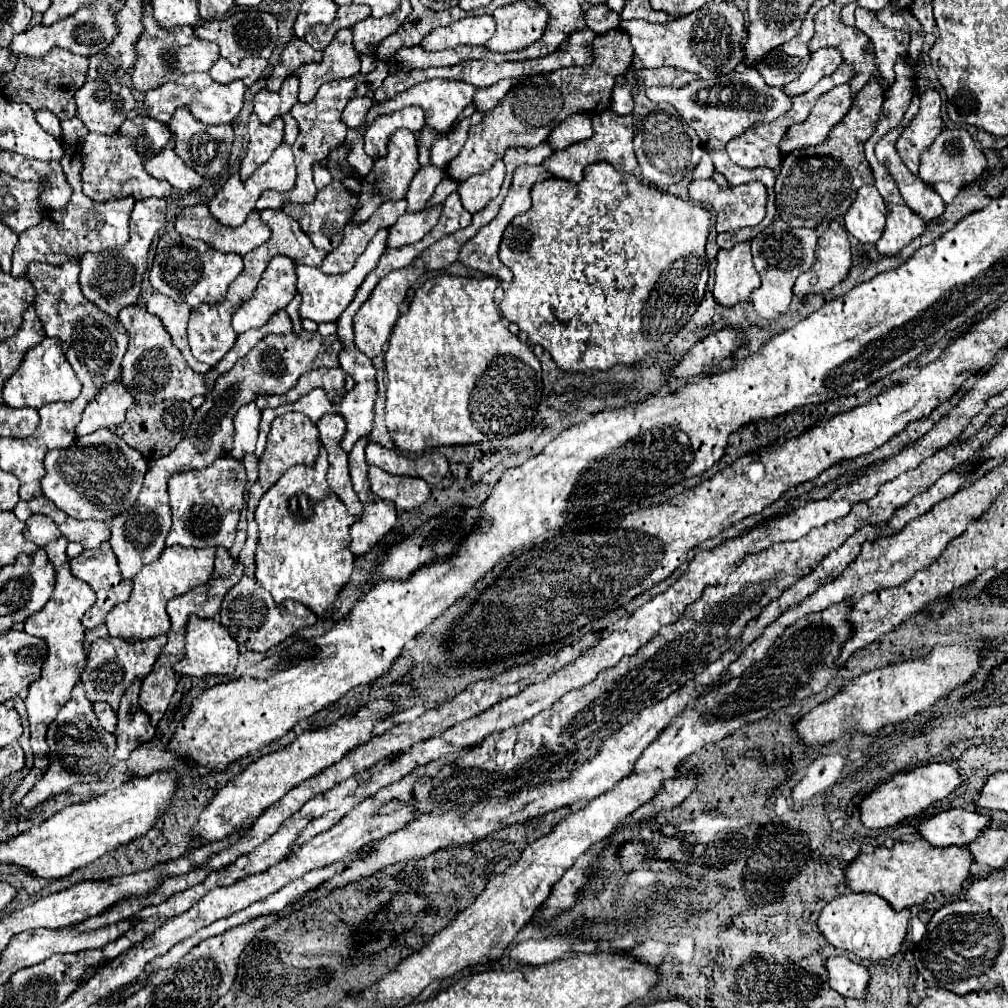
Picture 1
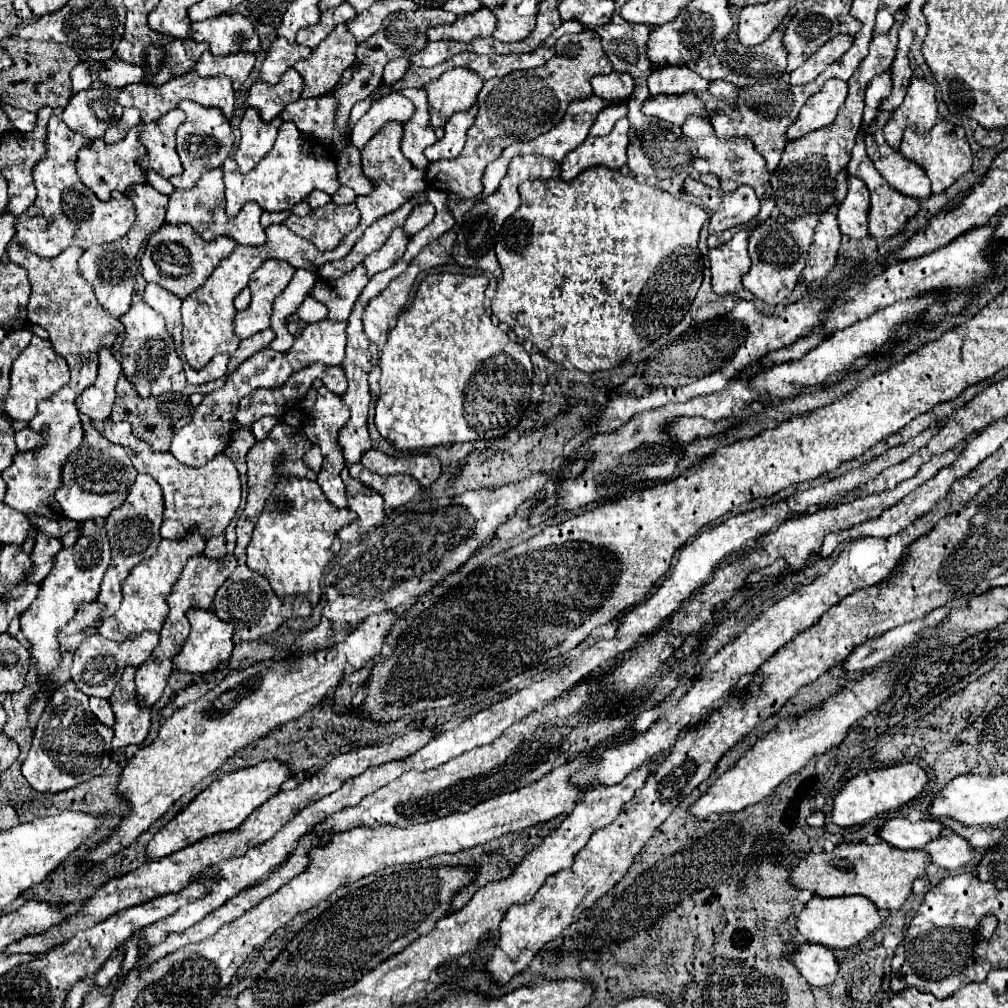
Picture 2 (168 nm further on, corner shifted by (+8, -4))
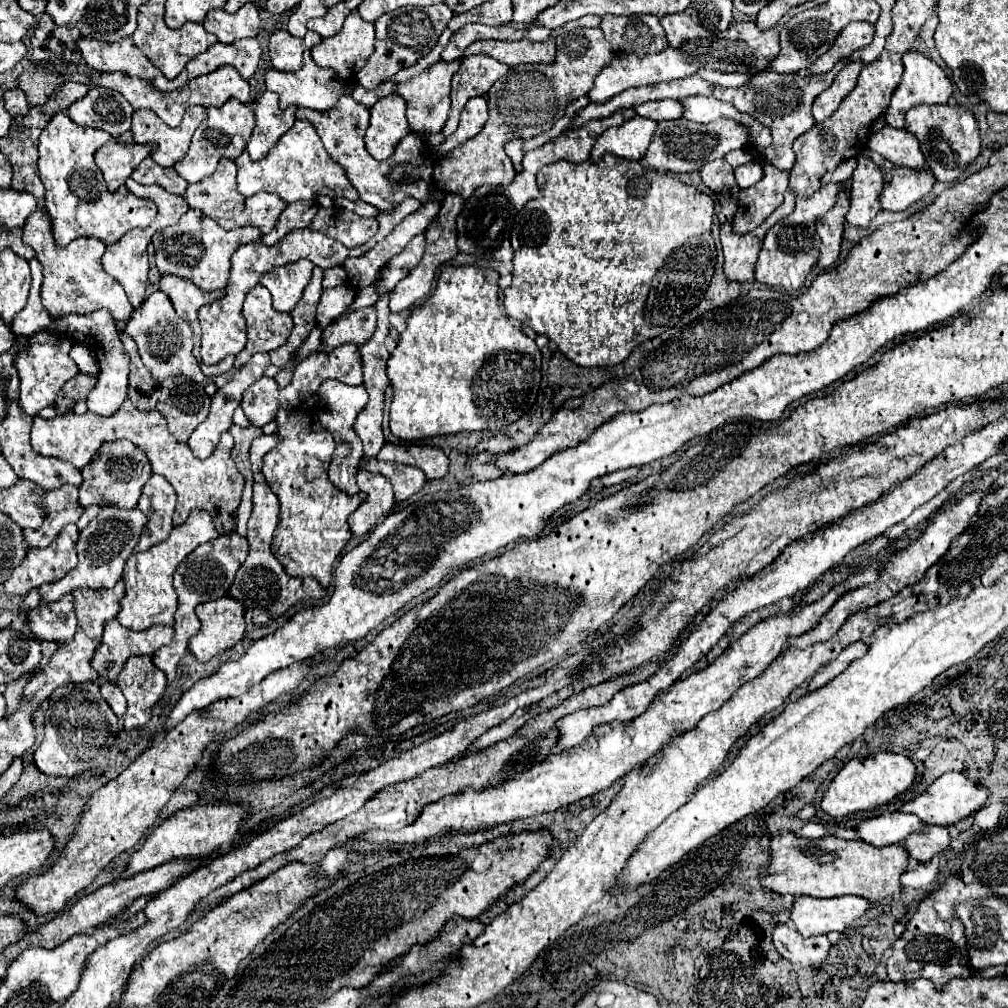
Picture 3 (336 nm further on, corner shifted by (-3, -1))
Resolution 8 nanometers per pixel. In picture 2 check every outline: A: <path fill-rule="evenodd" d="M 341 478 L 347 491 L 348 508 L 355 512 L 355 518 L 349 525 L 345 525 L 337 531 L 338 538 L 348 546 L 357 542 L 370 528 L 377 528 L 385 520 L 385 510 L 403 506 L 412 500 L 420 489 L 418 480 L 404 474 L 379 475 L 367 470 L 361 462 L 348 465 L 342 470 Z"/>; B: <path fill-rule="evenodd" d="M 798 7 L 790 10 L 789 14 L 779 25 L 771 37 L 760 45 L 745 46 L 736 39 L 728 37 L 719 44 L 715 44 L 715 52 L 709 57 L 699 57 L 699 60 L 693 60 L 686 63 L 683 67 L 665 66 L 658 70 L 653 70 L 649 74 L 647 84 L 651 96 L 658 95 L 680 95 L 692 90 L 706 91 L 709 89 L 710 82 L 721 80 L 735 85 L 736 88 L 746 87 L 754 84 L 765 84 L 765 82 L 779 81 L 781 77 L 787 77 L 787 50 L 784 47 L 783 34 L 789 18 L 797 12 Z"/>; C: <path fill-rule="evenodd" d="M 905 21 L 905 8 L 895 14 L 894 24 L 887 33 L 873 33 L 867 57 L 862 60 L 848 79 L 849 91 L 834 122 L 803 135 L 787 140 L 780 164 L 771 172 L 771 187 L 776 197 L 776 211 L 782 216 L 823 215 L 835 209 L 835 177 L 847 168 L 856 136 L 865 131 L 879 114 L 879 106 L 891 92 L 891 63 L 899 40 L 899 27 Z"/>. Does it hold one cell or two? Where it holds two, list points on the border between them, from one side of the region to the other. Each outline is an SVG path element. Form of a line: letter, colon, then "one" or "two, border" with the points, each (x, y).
A: two, border (349, 465), (347, 467), (348, 473), (363, 484), (373, 488), (382, 497), (386, 508)
B: two, border (683, 66), (693, 70), (709, 82)
C: two, border (889, 71), (877, 73), (868, 82), (864, 93), (864, 107), (860, 126), (862, 130)

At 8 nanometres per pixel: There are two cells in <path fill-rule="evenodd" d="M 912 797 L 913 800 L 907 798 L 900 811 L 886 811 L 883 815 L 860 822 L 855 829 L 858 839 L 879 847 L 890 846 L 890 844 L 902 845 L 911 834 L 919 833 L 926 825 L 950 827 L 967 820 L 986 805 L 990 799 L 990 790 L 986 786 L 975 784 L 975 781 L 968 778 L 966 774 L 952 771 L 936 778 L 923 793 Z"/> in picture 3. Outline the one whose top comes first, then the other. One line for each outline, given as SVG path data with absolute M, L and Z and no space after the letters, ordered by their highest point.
M946 772L943 776L936 778L933 784L930 784L921 794L913 795L913 800L907 798L900 811L906 814L914 814L926 825L941 827L950 827L962 820L967 820L975 812L981 810L988 799L990 799L990 790L986 786L975 784L974 780L968 778L962 772Z
M886 811L883 815L863 820L855 830L861 841L883 847L890 844L902 845L911 834L919 833L924 826L926 824L914 814Z

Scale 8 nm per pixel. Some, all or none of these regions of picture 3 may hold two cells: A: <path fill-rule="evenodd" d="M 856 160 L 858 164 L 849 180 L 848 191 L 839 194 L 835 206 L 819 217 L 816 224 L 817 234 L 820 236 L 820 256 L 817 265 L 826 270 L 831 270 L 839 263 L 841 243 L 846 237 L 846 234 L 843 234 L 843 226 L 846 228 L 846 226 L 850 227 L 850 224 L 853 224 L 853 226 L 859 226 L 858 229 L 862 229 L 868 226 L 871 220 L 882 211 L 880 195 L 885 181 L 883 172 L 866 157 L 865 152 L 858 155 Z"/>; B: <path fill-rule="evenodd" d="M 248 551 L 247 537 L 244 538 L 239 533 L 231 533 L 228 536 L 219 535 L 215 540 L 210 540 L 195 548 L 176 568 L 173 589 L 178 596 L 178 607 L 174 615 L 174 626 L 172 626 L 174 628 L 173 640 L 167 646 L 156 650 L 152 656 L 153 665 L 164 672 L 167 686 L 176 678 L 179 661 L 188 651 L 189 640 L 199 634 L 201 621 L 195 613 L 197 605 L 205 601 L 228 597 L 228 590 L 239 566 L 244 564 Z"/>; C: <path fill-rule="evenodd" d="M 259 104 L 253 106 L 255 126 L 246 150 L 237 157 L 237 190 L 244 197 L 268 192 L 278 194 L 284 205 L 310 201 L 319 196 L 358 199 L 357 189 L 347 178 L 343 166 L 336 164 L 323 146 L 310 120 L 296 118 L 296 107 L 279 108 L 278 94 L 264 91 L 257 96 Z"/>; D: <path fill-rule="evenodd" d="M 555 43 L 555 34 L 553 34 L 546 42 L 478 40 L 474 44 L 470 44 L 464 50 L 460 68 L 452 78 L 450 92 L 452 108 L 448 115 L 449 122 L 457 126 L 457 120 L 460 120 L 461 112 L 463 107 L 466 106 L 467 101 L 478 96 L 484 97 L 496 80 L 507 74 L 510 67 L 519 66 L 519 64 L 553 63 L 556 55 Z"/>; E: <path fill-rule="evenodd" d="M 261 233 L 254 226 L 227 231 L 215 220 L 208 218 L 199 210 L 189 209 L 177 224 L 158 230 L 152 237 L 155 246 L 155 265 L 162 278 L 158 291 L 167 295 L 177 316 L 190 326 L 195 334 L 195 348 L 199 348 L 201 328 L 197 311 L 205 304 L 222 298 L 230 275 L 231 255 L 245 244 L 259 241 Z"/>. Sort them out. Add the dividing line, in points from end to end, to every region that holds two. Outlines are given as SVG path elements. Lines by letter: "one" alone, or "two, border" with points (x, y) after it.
A: two, border (848, 191), (849, 207), (845, 215), (847, 225)
B: one
C: two, border (296, 118), (270, 148), (265, 157), (260, 160), (254, 160), (248, 155), (246, 149)
D: two, border (463, 57), (482, 53), (490, 55), (509, 67)
E: two, border (163, 275), (173, 274), (186, 277), (207, 292), (223, 290)

